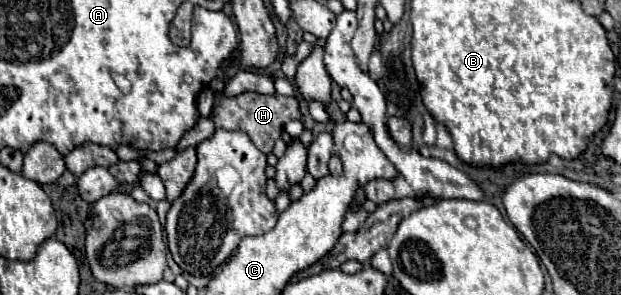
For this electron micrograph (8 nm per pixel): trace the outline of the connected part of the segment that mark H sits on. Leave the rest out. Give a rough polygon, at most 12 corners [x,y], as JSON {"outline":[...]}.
{"outline":[[254,91],[214,105],[216,127],[240,129],[264,153],[288,121],[296,97]]}

